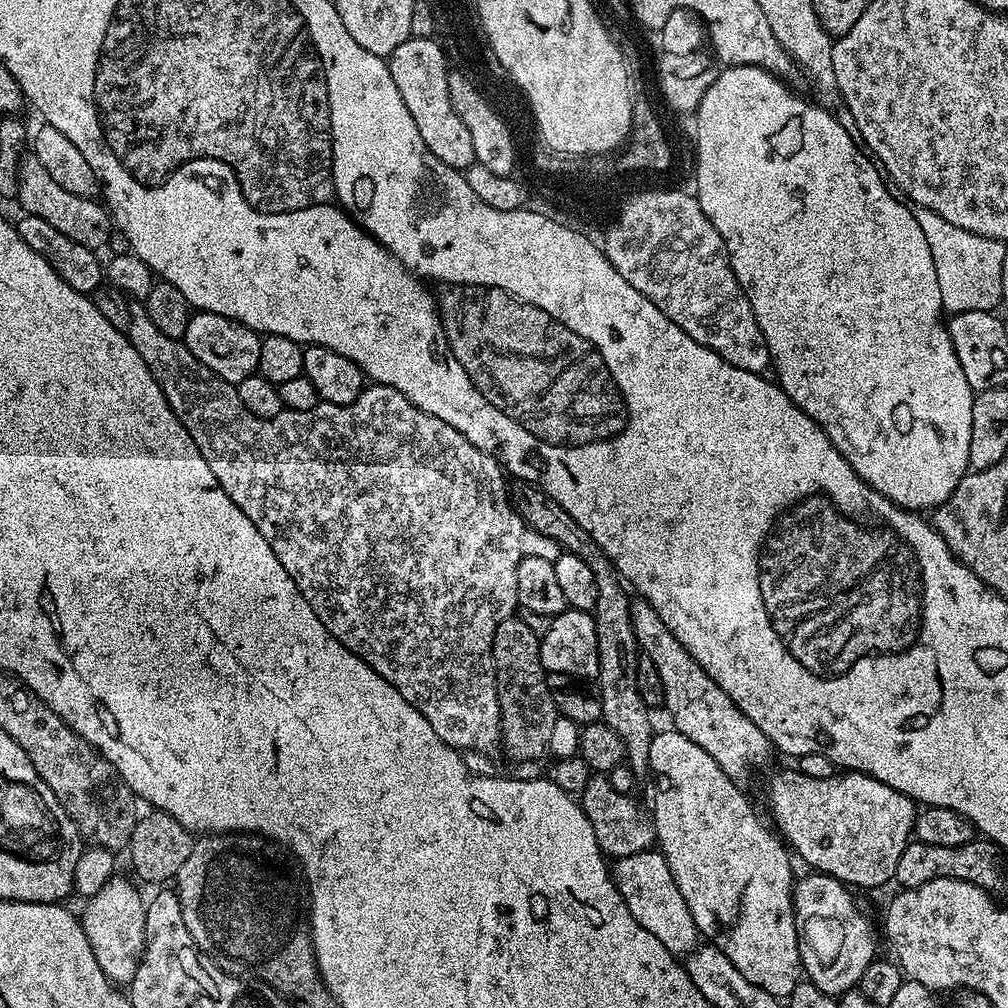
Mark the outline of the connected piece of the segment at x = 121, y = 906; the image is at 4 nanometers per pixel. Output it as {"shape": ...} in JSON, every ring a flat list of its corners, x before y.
{"shape":[[114,878,110,882,106,882,106,886,102,886,102,890,98,890,98,894,87,897,84,908,84,916,82,912,82,923,84,933,90,942,90,950,94,950,94,958,98,958,98,966,102,966,102,974,106,974,106,978,111,980,113,985,128,986,131,985,134,974,140,965,140,959,144,953,144,909,146,907,145,897,140,897,140,892,135,888,135,883,127,884,121,878]]}

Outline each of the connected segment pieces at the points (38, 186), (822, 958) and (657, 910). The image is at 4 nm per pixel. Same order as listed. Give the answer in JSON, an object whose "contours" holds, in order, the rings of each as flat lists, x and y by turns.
{"contours":[[[31,154,21,155,20,181,15,199,20,200,27,215,43,218,45,222,50,222,50,226,54,226,54,230,66,234,66,238,74,242,82,242,82,246,87,248,103,249,114,232,114,221,99,199,62,190,62,186,58,186,58,182,54,182,54,178,50,178,50,173,42,167,42,162,38,162,38,158]],[[809,874,805,880,797,879,792,894,792,905,796,908,796,929,800,932,800,962,805,977,818,990,837,998,857,987,866,974,866,966,877,959,876,936,872,933,872,924,860,913,856,900,849,889,834,877,821,874]],[[659,850,619,857,611,865,610,871,630,914,634,914,637,922,646,930,650,930,650,934,654,934,654,938,658,938,658,942,662,942,662,946,666,946,666,950,670,950,677,958,684,958,693,948,697,947,698,933,694,918,690,914,690,906,686,906,686,898,682,898,682,890,678,890,678,882,674,882,674,874,670,874,670,866]]]}

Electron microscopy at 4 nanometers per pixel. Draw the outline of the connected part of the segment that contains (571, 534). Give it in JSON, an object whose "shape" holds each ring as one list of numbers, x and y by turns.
{"shape":[[516,482,511,485,510,499,513,508,531,531,554,538,563,551,582,558,582,562,594,570,594,582,598,582,598,602,591,613,594,630,598,634,598,695,602,702,603,723,608,724,610,730,618,734,618,738,622,738,626,763,632,767,636,777,647,777,650,772,648,759,654,727,652,728,652,716,648,713,651,712,650,705,642,698,642,694,638,694,636,671,642,653,634,634,629,589,610,562,606,550,602,550,602,546,598,546,598,542,594,542,594,538,590,538,590,534,586,534,586,530,582,530,582,526,578,526,578,522,574,522,574,518,570,518,570,514,566,514,558,502,554,502,554,498,532,484]]}

